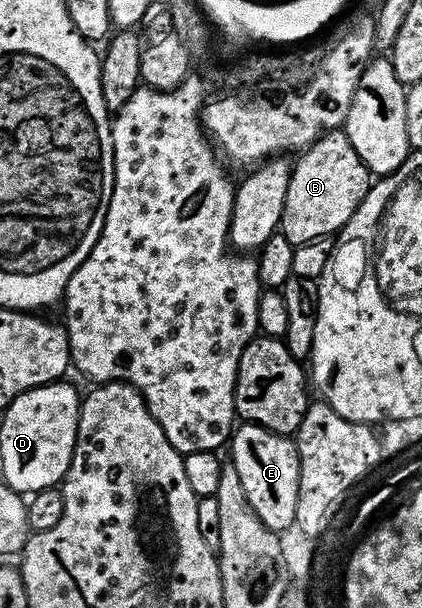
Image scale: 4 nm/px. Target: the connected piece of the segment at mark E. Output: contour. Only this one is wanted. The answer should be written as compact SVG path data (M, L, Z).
M243 422L231 434L230 446L232 455L230 461L236 465L236 471L243 482L244 493L248 496L249 504L262 521L273 531L282 533L284 529L295 524L296 500L299 496L299 453L297 444L285 435L278 435L254 423Z

